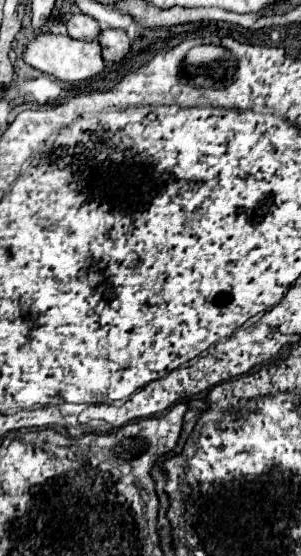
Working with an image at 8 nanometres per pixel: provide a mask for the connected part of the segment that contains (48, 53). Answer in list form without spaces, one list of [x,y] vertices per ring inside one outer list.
[[[39,34],[35,36],[25,54],[23,54],[25,62],[31,64],[33,68],[55,76],[57,80],[63,80],[67,84],[79,84],[85,80],[91,80],[95,76],[99,76],[105,70],[105,62],[101,56],[101,46],[97,42],[87,42],[87,40],[75,40],[69,36],[61,36],[61,34]]]

